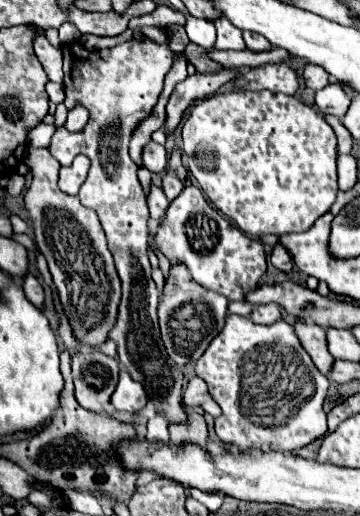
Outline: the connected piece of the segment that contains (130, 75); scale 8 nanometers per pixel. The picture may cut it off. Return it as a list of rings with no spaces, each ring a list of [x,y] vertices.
[[[128,39],[116,47],[110,49],[100,49],[96,53],[82,49],[80,43],[72,43],[68,45],[68,49],[72,49],[72,69],[70,69],[70,81],[66,83],[64,91],[66,91],[66,107],[68,111],[76,105],[82,105],[88,109],[90,119],[86,123],[86,127],[78,133],[72,133],[64,127],[56,129],[56,133],[52,135],[50,141],[50,153],[60,161],[60,165],[70,165],[72,159],[76,155],[86,155],[90,159],[90,171],[88,171],[88,179],[84,181],[84,185],[80,187],[80,203],[84,207],[90,207],[96,211],[96,215],[100,217],[102,229],[106,233],[108,239],[108,247],[114,255],[116,261],[116,269],[122,281],[122,301],[118,307],[118,321],[114,325],[114,329],[110,331],[110,339],[116,341],[118,345],[118,359],[120,363],[126,367],[126,371],[132,375],[132,379],[140,381],[144,385],[144,389],[148,391],[148,397],[156,403],[156,409],[160,413],[164,413],[170,421],[184,421],[186,411],[182,409],[182,371],[176,369],[176,363],[172,363],[172,359],[168,359],[162,339],[160,339],[160,329],[158,329],[158,319],[156,319],[156,305],[158,305],[158,289],[156,283],[150,275],[150,261],[148,261],[148,205],[146,205],[146,195],[140,187],[140,181],[136,177],[138,167],[132,163],[130,155],[128,155],[128,143],[130,137],[134,133],[134,129],[152,113],[152,107],[158,101],[160,89],[162,89],[162,81],[164,75],[168,73],[168,69],[172,67],[174,61],[174,53],[170,51],[168,45],[158,45],[152,39]]]

